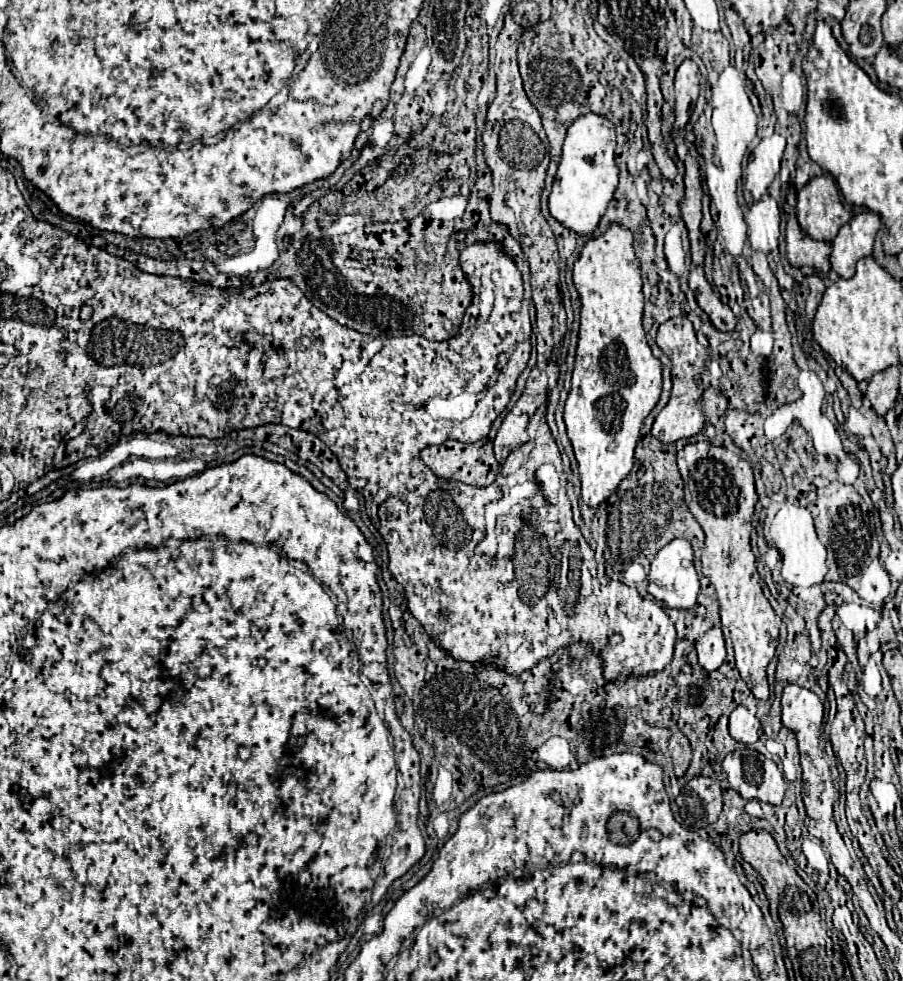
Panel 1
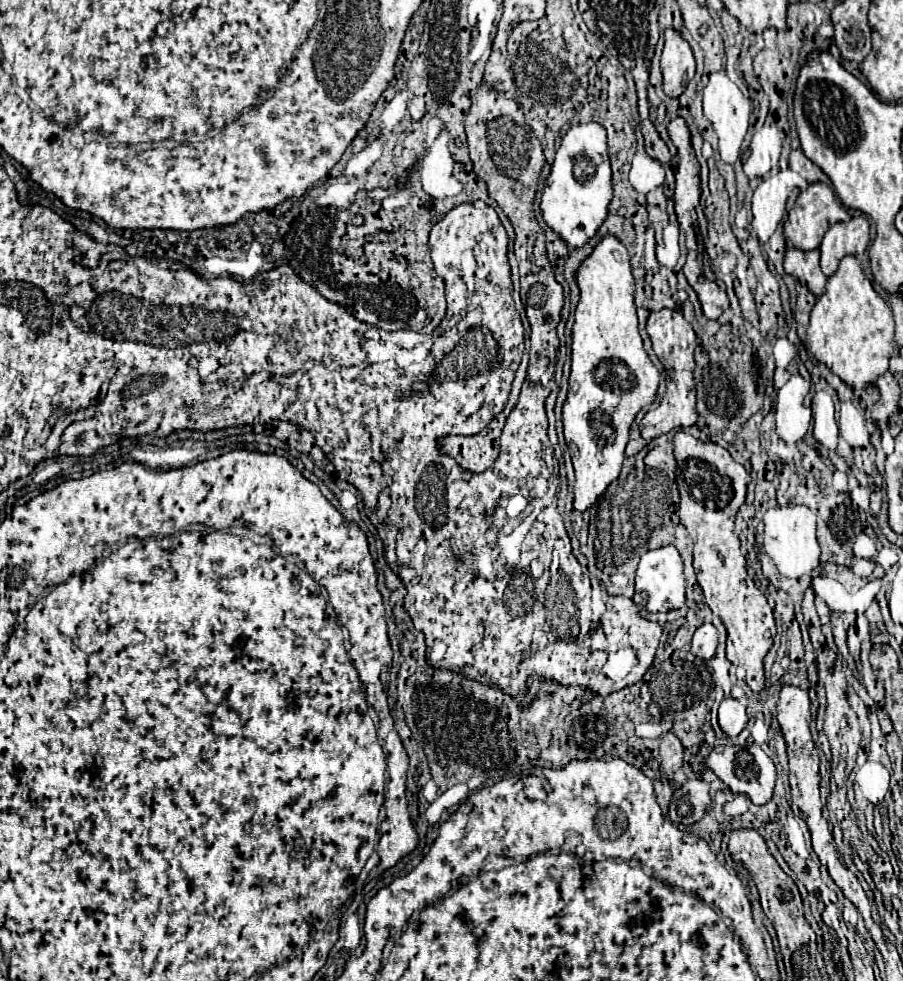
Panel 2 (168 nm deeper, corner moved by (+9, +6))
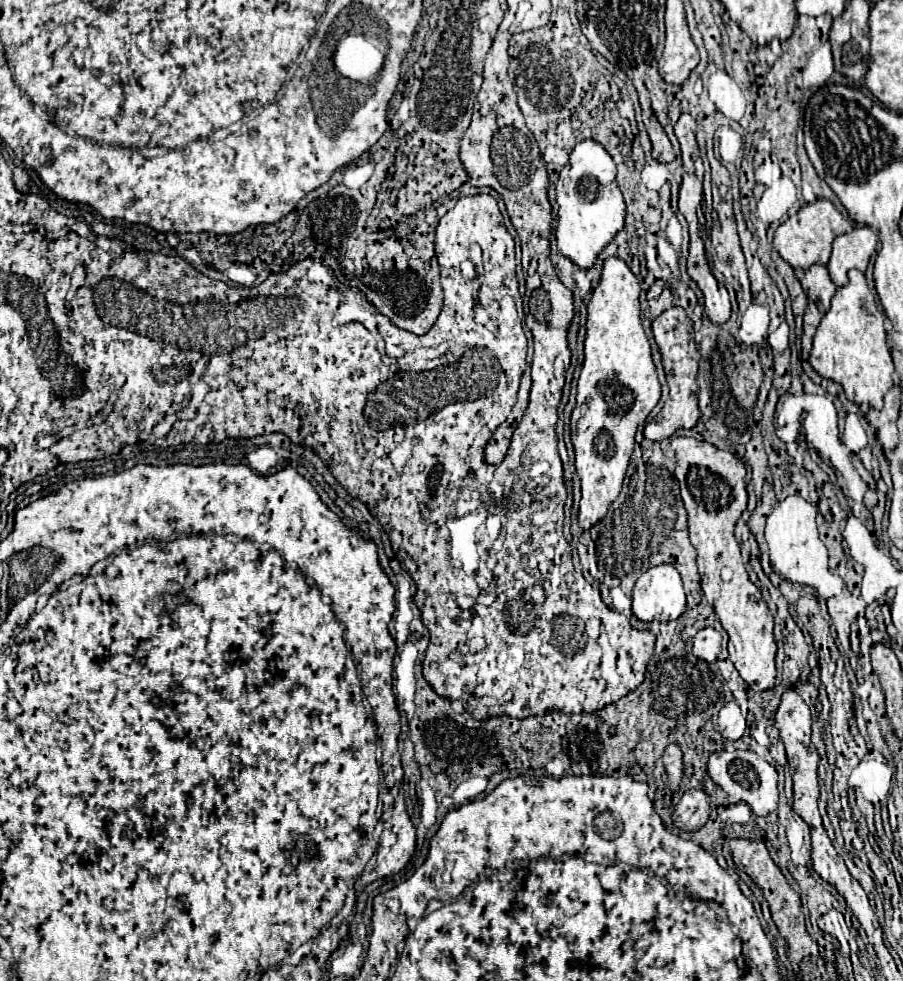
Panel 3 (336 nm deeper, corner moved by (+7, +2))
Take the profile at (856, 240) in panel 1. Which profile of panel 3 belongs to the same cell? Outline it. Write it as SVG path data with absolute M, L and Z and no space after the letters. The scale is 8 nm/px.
M860 226L848 234L838 236L832 244L832 256L826 266L832 282L836 286L846 286L850 270L856 268L860 272L866 272L868 262L876 252L876 244L878 236L868 226Z

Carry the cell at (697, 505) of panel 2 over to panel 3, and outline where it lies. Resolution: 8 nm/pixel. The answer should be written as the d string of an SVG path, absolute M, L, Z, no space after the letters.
M676 436L672 438L676 452L676 478L680 482L682 502L688 510L690 542L698 552L698 570L702 576L702 590L706 600L714 606L714 612L728 632L730 660L740 676L754 692L774 688L776 678L776 642L774 642L774 618L760 596L760 590L750 582L740 556L740 544L734 538L734 526L748 504L744 484L744 464L726 450L716 448L710 442Z

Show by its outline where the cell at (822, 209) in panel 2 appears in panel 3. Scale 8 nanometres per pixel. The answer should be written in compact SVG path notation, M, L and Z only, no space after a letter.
M816 200L814 204L806 204L798 210L796 216L798 216L798 220L788 220L776 228L774 248L778 250L778 254L782 256L782 260L786 264L790 264L794 270L800 270L800 272L808 270L814 264L826 266L830 260L830 250L832 250L834 238L854 230L854 224L850 220L846 220L834 208L834 204L830 200Z

